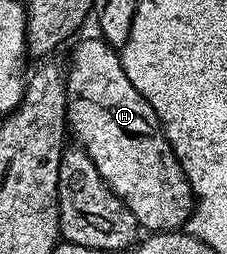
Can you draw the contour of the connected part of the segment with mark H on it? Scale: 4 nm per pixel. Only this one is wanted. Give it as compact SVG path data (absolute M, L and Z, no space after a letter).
M79 38L73 44L74 52L70 55L70 71L68 67L66 75L66 122L69 134L73 138L75 135L78 138L75 140L88 153L88 157L92 157L96 169L100 169L100 177L110 186L112 193L116 193L116 197L120 197L120 201L132 209L139 228L150 233L185 228L196 206L194 194L172 145L162 131L162 122L156 117L152 105L144 101L136 85L128 81L121 54L102 38L93 38Z

